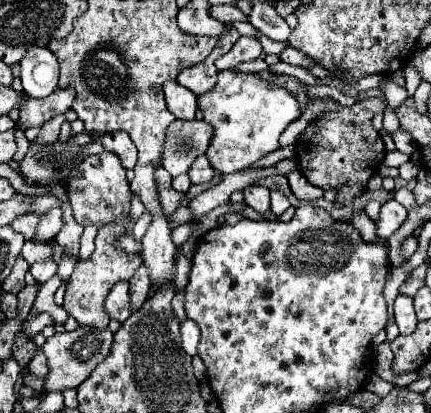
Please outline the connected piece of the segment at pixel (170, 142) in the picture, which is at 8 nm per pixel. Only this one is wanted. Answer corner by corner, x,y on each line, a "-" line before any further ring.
175,119
167,127
167,139
163,147
163,167
173,175
187,173
191,163
203,155
213,137
213,125
203,119

